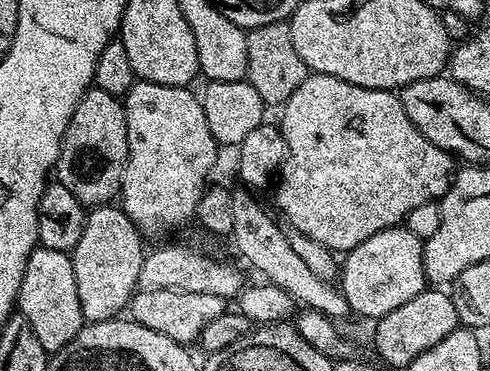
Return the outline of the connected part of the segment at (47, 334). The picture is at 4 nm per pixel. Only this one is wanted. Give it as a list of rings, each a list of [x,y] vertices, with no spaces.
[[[37,247],[26,262],[26,274],[22,274],[22,286],[16,295],[19,315],[30,322],[38,342],[49,354],[63,350],[86,323],[82,306],[78,302],[78,282],[74,282],[74,266],[69,253]]]

